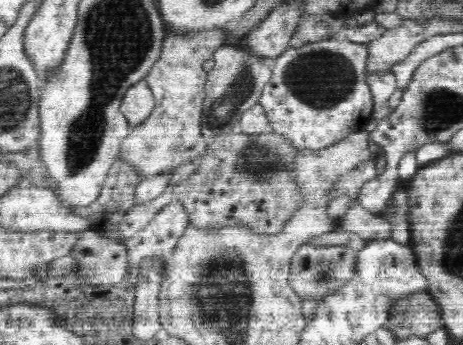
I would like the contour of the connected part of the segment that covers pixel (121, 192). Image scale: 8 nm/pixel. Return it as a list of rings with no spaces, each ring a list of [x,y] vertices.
[[[118,156],[115,159],[115,164],[109,170],[98,198],[96,198],[94,202],[84,206],[74,206],[64,201],[64,205],[66,205],[72,213],[88,220],[88,228],[90,230],[96,231],[112,239],[112,241],[124,245],[126,238],[119,232],[119,228],[130,210],[142,204],[138,201],[137,188],[144,179],[146,179],[146,176],[143,174],[141,168],[130,164],[125,158]]]

